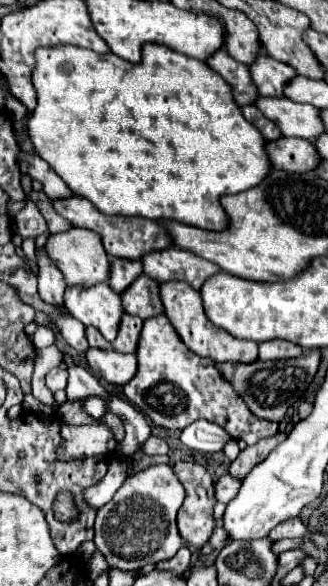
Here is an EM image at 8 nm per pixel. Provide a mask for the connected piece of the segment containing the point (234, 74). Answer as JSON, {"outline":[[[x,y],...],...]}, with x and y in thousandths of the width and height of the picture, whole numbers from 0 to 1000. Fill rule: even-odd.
{"outline":[[[662,87],[662,94],[643,94],[631,101],[631,111],[662,121],[710,155],[710,169],[723,179],[765,179],[784,169],[784,152],[765,138],[759,114],[747,108],[729,108],[692,94],[692,87]]]}

